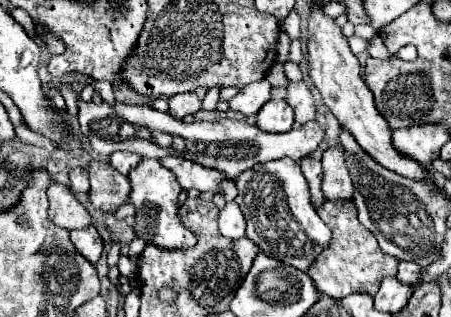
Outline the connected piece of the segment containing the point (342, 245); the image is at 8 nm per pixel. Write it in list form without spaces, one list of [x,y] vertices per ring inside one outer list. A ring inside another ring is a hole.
[[[328,200],[322,208],[318,208],[318,216],[332,230],[330,246],[320,254],[316,264],[312,264],[308,270],[308,276],[314,280],[318,292],[328,294],[332,298],[344,298],[356,292],[362,294],[366,292],[374,296],[378,292],[378,284],[382,278],[396,276],[396,258],[380,252],[374,234],[360,224],[356,208],[350,200],[334,200],[334,202]]]

